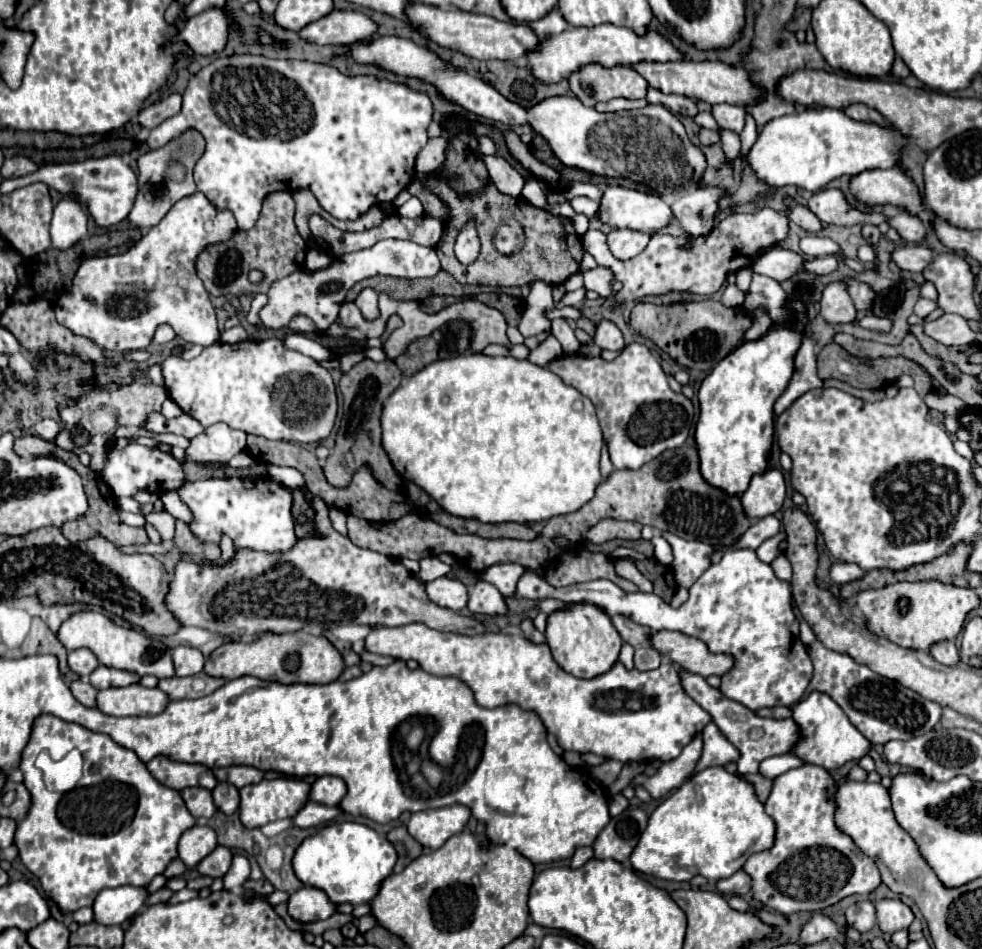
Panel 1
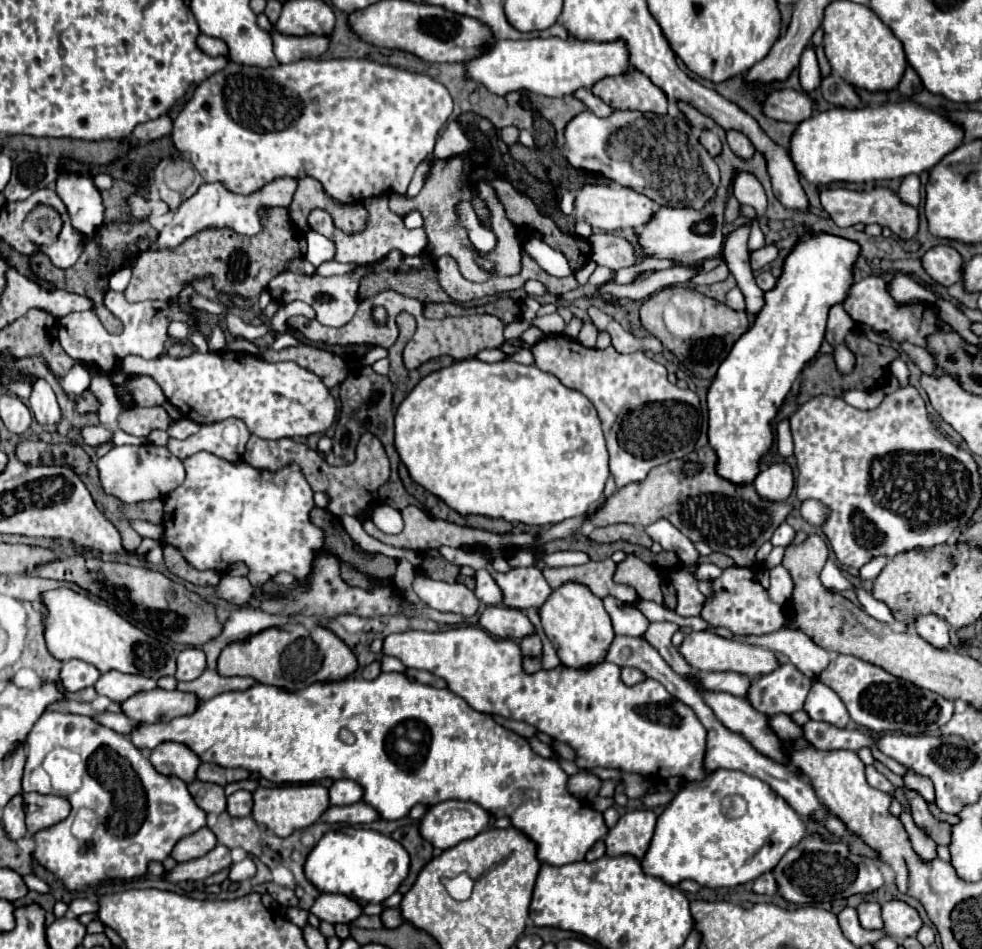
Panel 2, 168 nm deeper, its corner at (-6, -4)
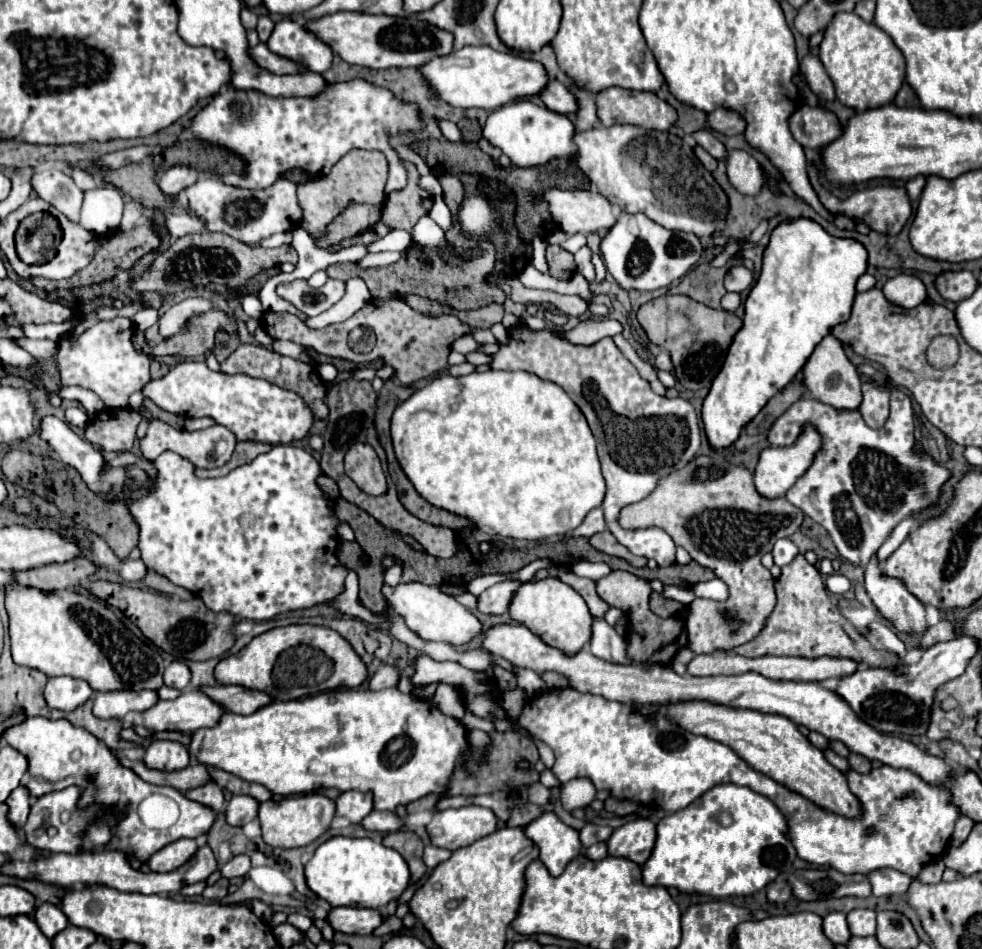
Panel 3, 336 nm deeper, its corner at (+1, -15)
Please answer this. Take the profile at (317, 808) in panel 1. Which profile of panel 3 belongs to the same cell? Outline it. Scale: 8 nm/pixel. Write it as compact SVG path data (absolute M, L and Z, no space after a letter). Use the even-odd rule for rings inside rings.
M372 810L364 820L362 826L366 830L378 830L378 832L396 832L404 826L404 818L396 812L380 812Z

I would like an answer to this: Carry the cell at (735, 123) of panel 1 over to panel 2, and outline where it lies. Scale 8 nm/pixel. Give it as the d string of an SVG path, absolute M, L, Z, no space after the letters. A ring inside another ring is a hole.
M735 129L727 131L727 143L735 151L735 155L741 157L741 159L749 159L755 151L755 147L751 145L751 139L745 133L739 133Z

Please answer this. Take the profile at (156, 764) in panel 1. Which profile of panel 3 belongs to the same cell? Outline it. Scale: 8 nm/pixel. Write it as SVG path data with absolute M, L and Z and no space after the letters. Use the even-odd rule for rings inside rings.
M152 740L148 744L144 762L148 768L156 770L180 770L190 764L188 748L174 740Z

